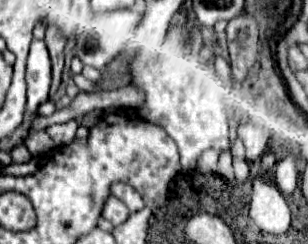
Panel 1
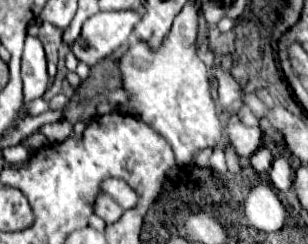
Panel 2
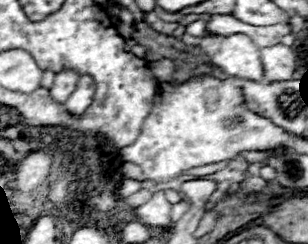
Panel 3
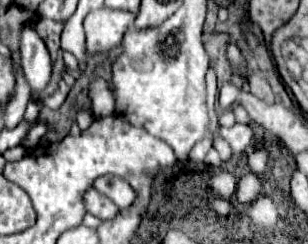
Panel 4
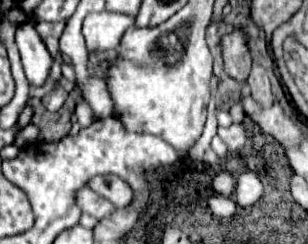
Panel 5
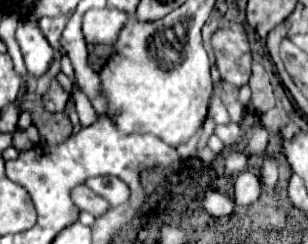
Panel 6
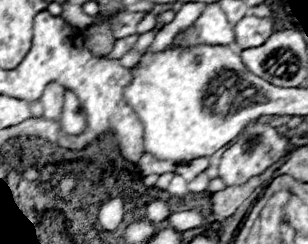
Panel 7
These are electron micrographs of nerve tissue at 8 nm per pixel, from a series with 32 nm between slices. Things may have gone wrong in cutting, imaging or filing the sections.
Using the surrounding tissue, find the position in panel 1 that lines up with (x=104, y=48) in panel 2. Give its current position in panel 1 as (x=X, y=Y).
(x=110, y=47)

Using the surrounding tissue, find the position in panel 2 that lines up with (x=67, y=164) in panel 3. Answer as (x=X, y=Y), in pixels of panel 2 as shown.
(x=181, y=216)

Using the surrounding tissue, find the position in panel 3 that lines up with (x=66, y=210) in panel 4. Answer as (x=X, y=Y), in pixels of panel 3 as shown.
(x=52, y=50)

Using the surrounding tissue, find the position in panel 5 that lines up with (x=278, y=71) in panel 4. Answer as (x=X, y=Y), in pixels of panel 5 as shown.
(x=278, y=70)

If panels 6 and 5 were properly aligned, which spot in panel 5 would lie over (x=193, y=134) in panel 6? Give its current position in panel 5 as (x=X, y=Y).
(x=194, y=134)

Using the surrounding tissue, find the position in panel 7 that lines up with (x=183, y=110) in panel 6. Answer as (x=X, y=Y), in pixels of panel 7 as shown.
(x=177, y=141)

